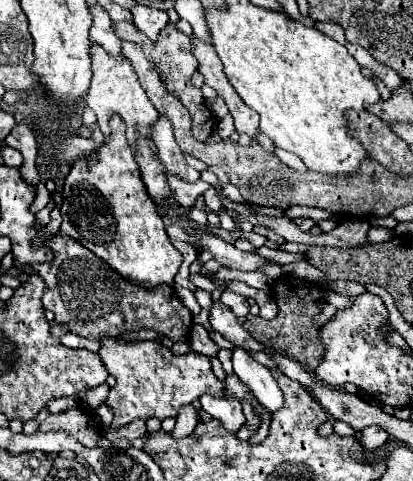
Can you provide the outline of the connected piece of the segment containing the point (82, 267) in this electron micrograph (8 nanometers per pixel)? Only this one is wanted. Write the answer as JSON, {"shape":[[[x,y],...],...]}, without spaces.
{"shape":[[[56,235],[46,243],[54,251],[54,261],[46,265],[32,265],[46,283],[42,297],[44,309],[56,315],[56,323],[68,327],[70,333],[88,339],[118,337],[140,329],[152,329],[172,341],[190,343],[192,313],[184,307],[170,285],[160,285],[152,291],[124,281],[100,257],[82,247],[68,235]]]}

